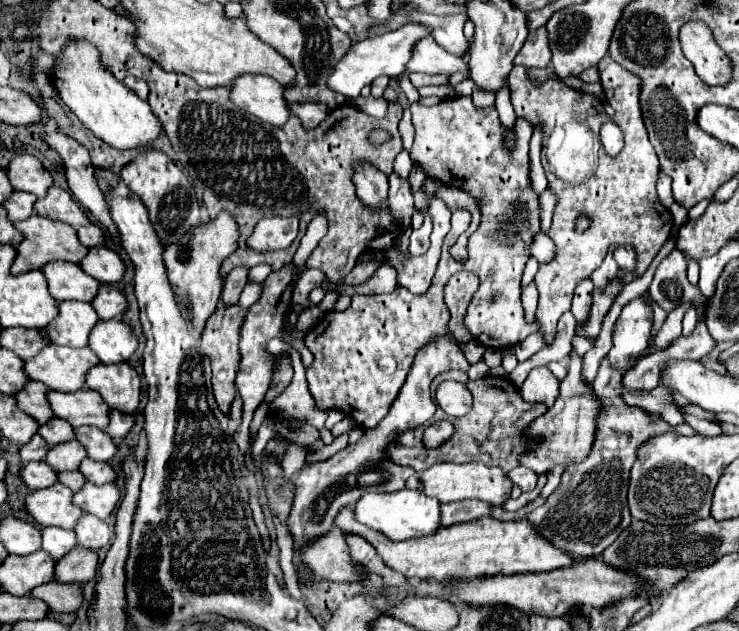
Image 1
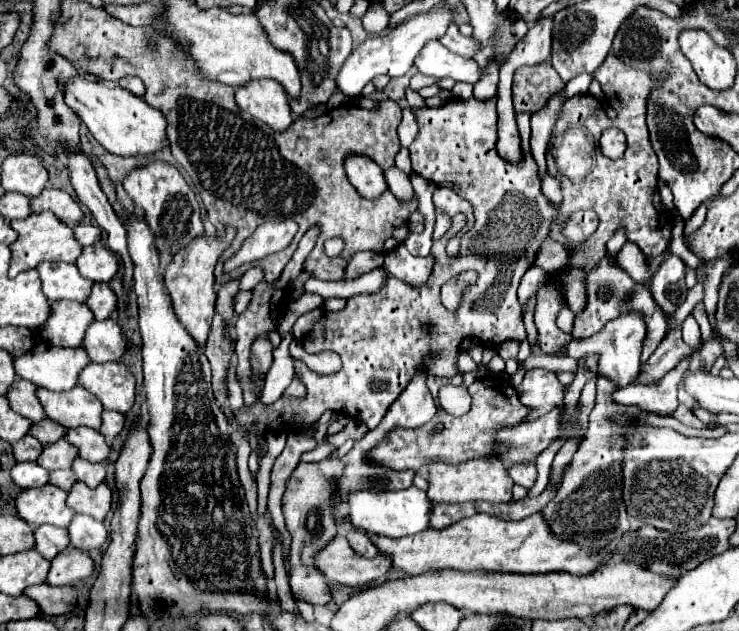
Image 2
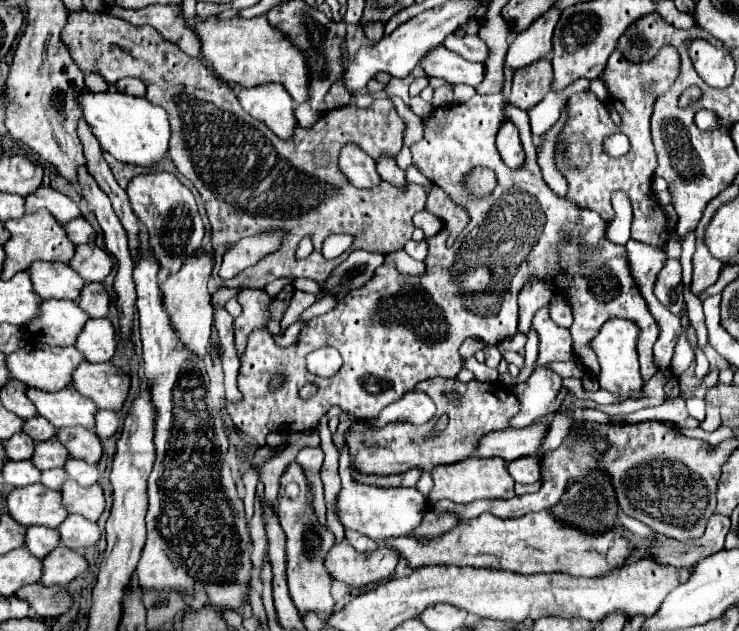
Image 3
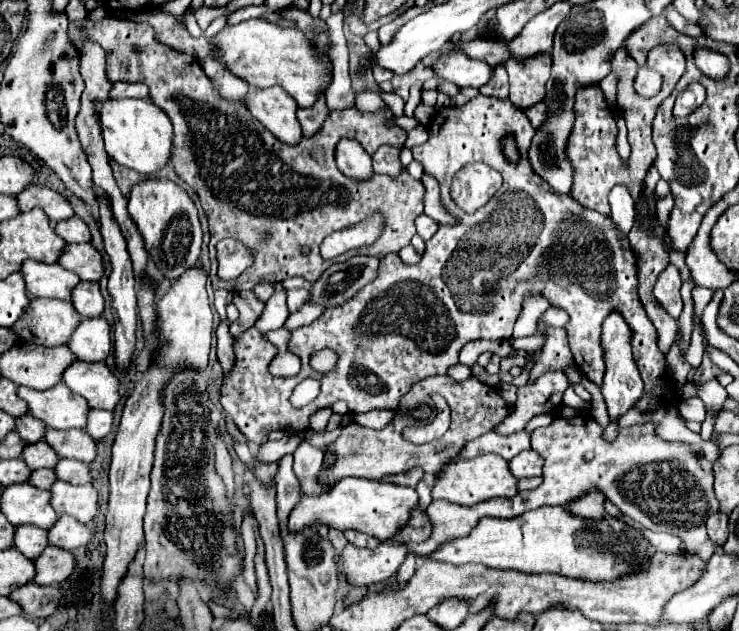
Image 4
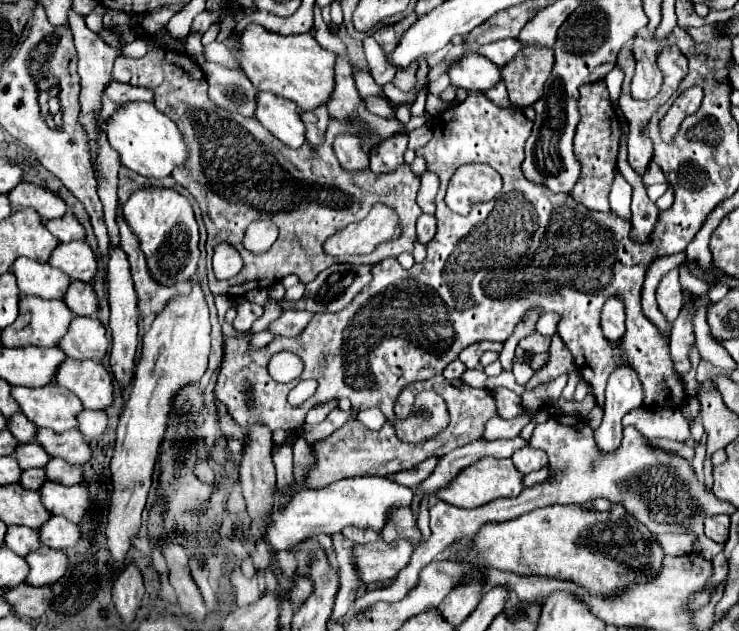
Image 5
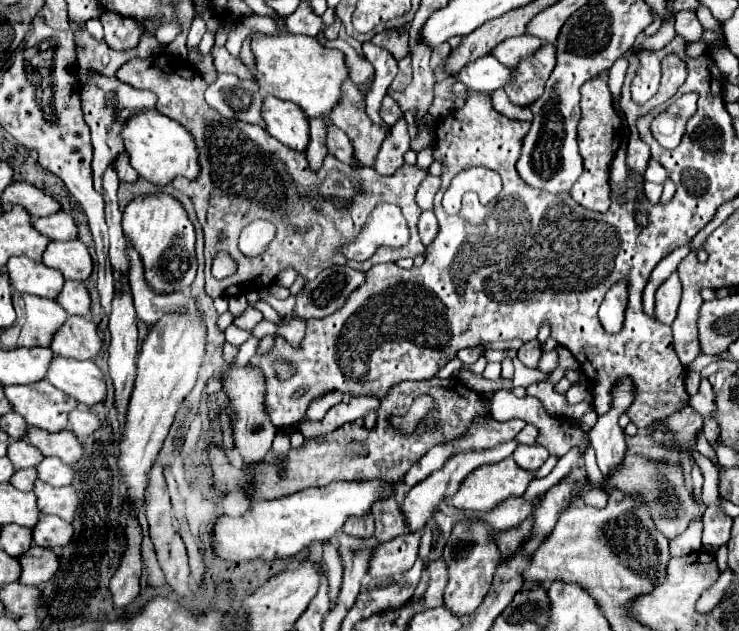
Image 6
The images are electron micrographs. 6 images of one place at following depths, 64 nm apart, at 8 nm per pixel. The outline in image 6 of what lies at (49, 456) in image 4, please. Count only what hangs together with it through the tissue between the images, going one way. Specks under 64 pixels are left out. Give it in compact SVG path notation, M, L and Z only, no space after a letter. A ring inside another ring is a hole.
M16 440L8 446L8 454L6 454L10 460L12 460L12 466L16 470L20 468L30 468L30 466L36 466L44 456L32 446L28 444L28 440Z

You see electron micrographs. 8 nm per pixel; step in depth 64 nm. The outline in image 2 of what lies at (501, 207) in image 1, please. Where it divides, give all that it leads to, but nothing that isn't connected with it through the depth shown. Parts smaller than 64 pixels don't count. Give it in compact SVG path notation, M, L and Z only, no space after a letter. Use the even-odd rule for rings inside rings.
M496 98L490 100L448 100L438 108L422 108L414 110L416 120L420 124L418 138L410 144L410 158L412 158L412 170L430 182L438 186L452 188L458 196L466 198L472 204L476 222L470 232L466 232L460 240L458 256L444 256L444 238L434 240L432 246L432 258L434 268L432 276L426 284L420 288L412 288L412 284L404 284L390 272L386 274L386 280L378 292L372 294L356 294L346 300L346 306L338 312L326 312L320 316L320 320L314 324L312 332L302 340L302 346L306 352L322 352L322 350L336 350L342 358L340 372L332 376L320 376L304 366L304 362L294 360L296 376L306 386L306 398L288 398L280 396L274 404L266 406L262 400L252 404L252 408L238 408L234 410L234 420L246 434L256 432L256 438L262 440L266 431L279 430L291 431L293 429L310 428L316 426L320 416L326 410L342 412L352 416L358 422L364 422L370 430L378 426L382 416L386 414L388 406L400 396L400 392L410 384L412 376L424 368L428 376L454 376L458 372L456 368L456 356L460 342L464 338L476 338L478 342L484 342L488 346L502 344L506 340L522 341L527 337L522 307L519 303L517 290L522 280L522 274L526 274L528 268L536 264L536 256L544 244L544 240L550 236L550 226L560 216L560 206L554 206L542 192L542 182L538 174L538 164L534 162L530 154L530 114L516 114L518 130L522 136L522 160L518 164L508 164L502 160L496 152ZM474 270L478 274L478 280L464 288L462 300L458 304L456 312L450 312L440 304L440 286L450 282L462 272Z

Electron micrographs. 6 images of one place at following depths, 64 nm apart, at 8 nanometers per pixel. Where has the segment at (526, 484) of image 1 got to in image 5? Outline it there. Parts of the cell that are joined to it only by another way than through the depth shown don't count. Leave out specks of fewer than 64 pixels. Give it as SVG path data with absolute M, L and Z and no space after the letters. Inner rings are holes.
M524 446L524 448L520 448L520 452L514 452L512 462L522 474L528 474L528 472L534 472L534 470L542 468L548 462L548 456L542 450Z

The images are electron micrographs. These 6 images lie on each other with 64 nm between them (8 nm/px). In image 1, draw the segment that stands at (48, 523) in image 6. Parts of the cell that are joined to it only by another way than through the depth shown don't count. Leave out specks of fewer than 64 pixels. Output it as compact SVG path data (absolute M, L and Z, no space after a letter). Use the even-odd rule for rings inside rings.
M92 514L80 516L74 532L76 532L78 544L84 546L84 548L90 548L90 550L100 550L100 548L108 546L108 542L110 542L110 528L108 528L108 524L98 520Z

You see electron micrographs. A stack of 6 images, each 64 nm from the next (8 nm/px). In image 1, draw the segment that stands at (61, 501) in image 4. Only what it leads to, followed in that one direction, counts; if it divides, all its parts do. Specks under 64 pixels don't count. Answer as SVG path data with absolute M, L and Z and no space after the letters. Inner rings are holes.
M86 482L76 494L74 494L74 504L82 508L82 512L94 514L100 520L106 520L114 506L120 500L120 492L114 484L104 484L104 486L94 486Z

